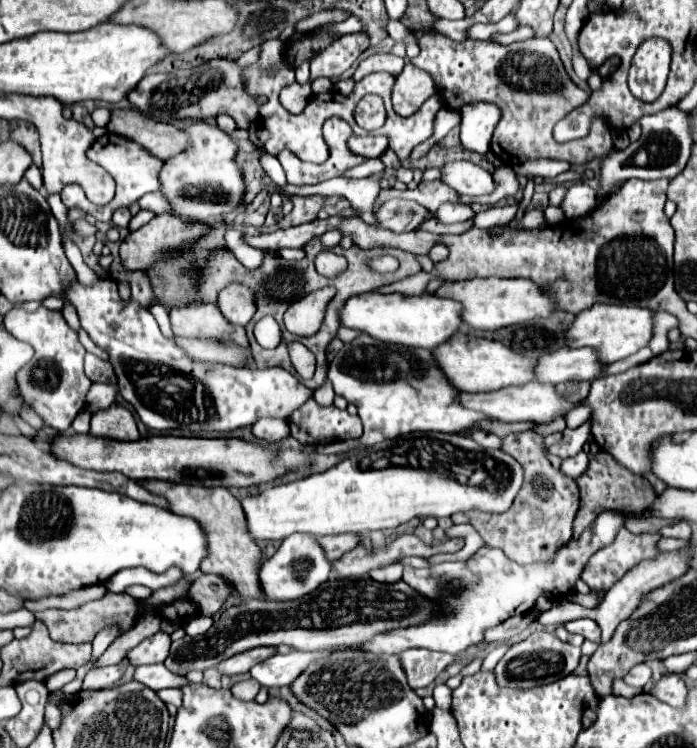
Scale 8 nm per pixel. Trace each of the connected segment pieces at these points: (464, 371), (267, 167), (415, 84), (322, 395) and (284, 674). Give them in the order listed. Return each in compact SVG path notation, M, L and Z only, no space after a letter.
M458 333L450 341L442 343L434 349L434 355L448 379L454 387L466 393L482 393L482 391L496 391L504 387L522 387L524 383L534 381L534 367L536 359L524 357L500 341L480 339L480 337L468 337L466 333Z
M258 149L258 155L260 155L260 165L262 165L262 169L266 171L266 175L268 175L274 183L286 185L286 177L284 177L284 171L282 171L280 161L278 161L274 155L268 155L264 149Z
M408 63L402 69L402 73L396 77L396 83L392 89L394 111L402 117L408 117L416 113L416 109L420 109L422 103L434 93L436 93L436 87L430 75Z
M326 379L324 385L320 385L320 387L314 391L314 399L316 399L320 405L330 405L330 403L332 403L334 391L332 391L332 383L328 383L328 379Z
M290 651L288 655L272 655L266 661L254 665L250 669L252 679L256 679L262 687L268 689L276 689L276 687L284 687L290 685L292 679L296 679L314 659L328 655L328 651L324 653L306 653L306 651Z

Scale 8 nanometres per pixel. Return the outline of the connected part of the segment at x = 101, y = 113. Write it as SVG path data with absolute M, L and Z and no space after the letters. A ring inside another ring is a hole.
M96 107L94 111L90 111L90 117L98 127L106 127L106 123L110 121L110 111L106 107Z

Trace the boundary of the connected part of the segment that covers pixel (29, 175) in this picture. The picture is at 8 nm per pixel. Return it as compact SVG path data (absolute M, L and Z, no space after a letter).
M30 165L30 169L24 173L24 177L28 179L28 183L34 187L34 189L42 189L42 173L40 173L40 169L36 167L36 165Z

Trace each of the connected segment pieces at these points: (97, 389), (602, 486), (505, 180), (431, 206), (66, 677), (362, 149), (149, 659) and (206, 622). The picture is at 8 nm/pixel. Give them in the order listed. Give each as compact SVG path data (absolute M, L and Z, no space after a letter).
M92 383L86 399L86 409L96 413L98 409L108 409L118 395L118 387L114 383Z
M600 451L596 457L590 459L588 469L576 479L576 483L580 489L580 509L574 519L574 539L578 539L594 523L594 519L604 511L622 513L626 517L626 529L630 533L656 533L660 527L674 525L680 521L680 519L660 519L660 517L648 515L648 509L658 497L656 491L644 477L632 475L630 471L620 467L612 459L612 455L608 455L606 451Z
M502 165L496 168L493 175L498 183L498 189L494 195L486 195L486 197L462 197L462 195L456 195L456 199L460 203L484 203L484 205L496 205L500 199L506 199L506 197L514 197L520 189L520 183L518 183L518 177L514 170L510 166Z
M424 181L414 191L410 191L410 189L406 189L406 191L384 189L380 193L380 199L378 199L378 203L376 203L374 209L378 209L384 203L384 199L390 199L390 197L400 197L400 199L416 201L416 203L420 203L422 207L426 207L432 213L438 209L440 203L446 203L446 201L454 203L454 191L450 187L444 187L444 183L440 183L440 181L430 181L430 183Z
M66 669L66 671L60 671L60 673L52 675L52 677L46 681L46 687L48 687L48 691L52 693L52 691L62 689L62 687L64 687L68 681L74 681L74 679L76 679L76 671Z
M352 135L348 139L348 149L360 157L376 159L388 149L388 137L384 137L384 135L366 135L366 137Z
M158 631L156 635L144 639L138 647L134 647L132 651L128 651L126 657L134 665L162 663L168 657L168 649L170 649L170 635Z
M194 615L194 617L184 625L184 631L186 631L186 635L202 635L202 633L208 631L210 627L212 627L212 617Z

